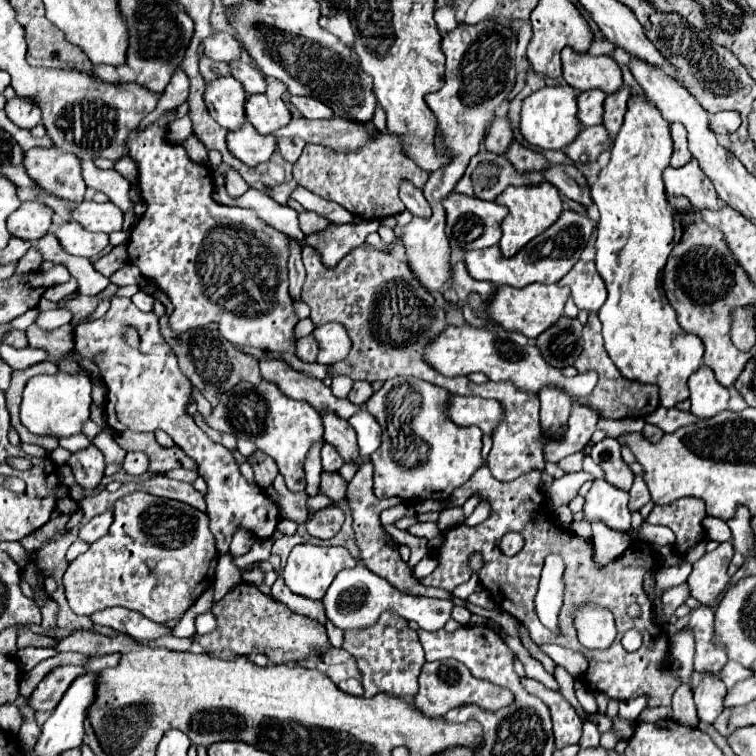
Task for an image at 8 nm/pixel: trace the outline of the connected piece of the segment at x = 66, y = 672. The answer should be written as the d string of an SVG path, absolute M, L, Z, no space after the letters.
M59 666L51 670L29 696L29 704L35 710L47 710L47 712L55 710L55 706L71 686L71 682L83 674L85 674L83 666Z

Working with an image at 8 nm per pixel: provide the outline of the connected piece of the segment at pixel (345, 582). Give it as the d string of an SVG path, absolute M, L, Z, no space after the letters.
M357 562L355 568L341 570L335 576L333 584L329 586L327 594L323 596L323 606L325 606L327 618L341 630L367 628L367 626L375 624L377 618L385 610L393 610L399 616L405 616L407 620L417 622L419 628L423 628L423 630L441 630L445 626L445 622L451 618L453 602L451 600L437 600L437 598L423 598L423 596L405 594L405 592L393 588L385 578L373 574L369 568L365 568L365 564Z

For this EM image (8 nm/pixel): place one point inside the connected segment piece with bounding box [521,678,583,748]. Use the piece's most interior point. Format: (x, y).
(566, 724)

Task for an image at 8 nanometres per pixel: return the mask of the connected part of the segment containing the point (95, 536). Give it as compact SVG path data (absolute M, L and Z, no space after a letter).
M107 510L107 512L91 518L85 526L81 526L79 538L85 540L85 542L89 542L89 544L93 544L93 542L99 540L101 536L105 536L105 532L109 530L109 524L111 524L111 522L113 522L113 512Z

